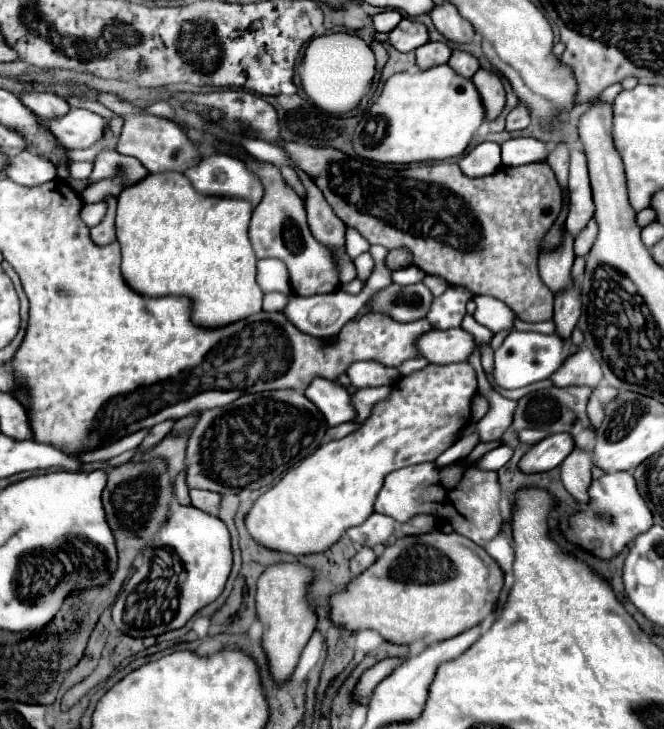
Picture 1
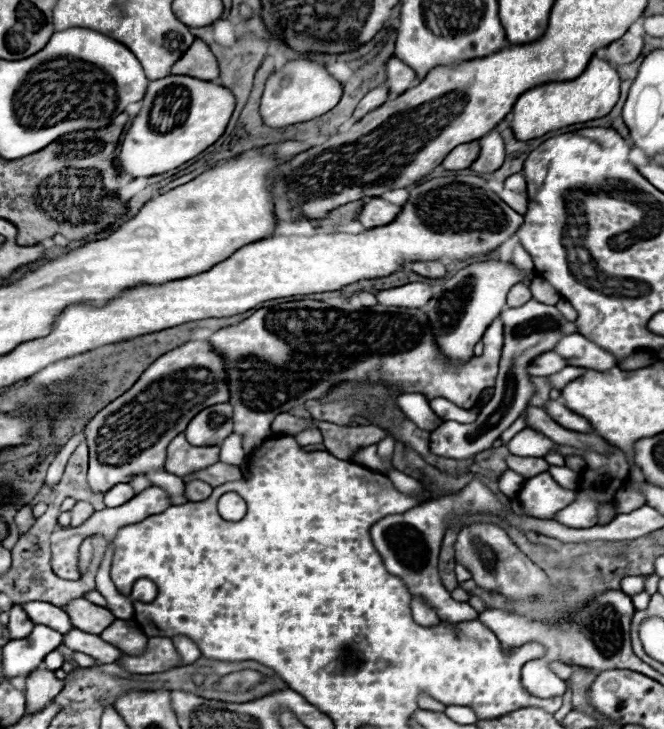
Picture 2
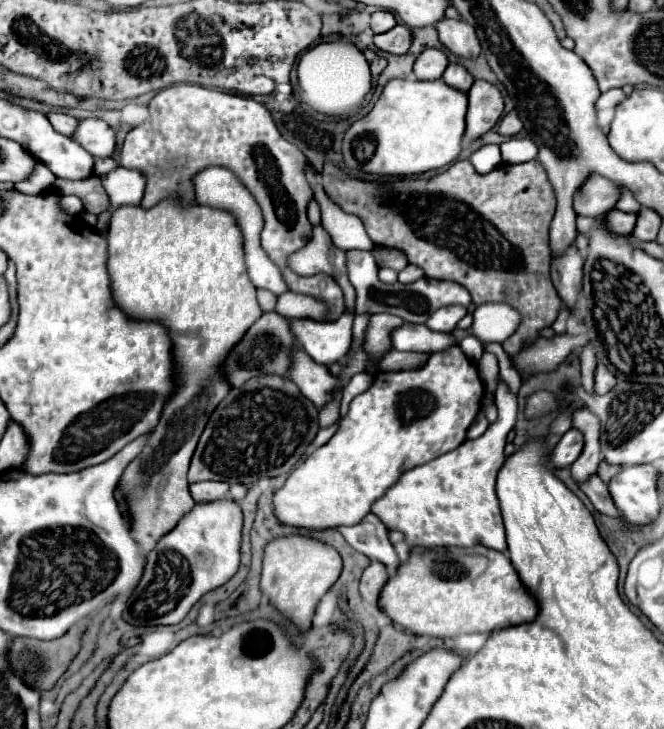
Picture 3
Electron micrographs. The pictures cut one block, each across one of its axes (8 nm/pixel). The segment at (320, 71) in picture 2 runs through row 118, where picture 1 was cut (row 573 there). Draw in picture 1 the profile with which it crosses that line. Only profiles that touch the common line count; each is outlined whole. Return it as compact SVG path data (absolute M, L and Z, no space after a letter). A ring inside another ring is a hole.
M274 564L266 568L266 572L258 580L256 612L264 628L262 650L266 654L268 672L276 684L286 682L292 676L294 668L298 666L298 658L316 628L316 614L306 600L306 588L310 580L312 580L312 570L300 564Z

